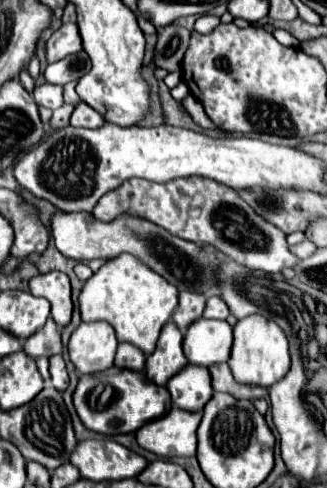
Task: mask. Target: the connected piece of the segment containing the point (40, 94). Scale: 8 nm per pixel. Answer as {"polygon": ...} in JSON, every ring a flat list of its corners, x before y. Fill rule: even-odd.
{"polygon":[[41,85,41,87,35,87,33,91,33,97,35,97,35,103,39,107,47,107,47,109,57,109,63,105,63,87,61,85]]}

